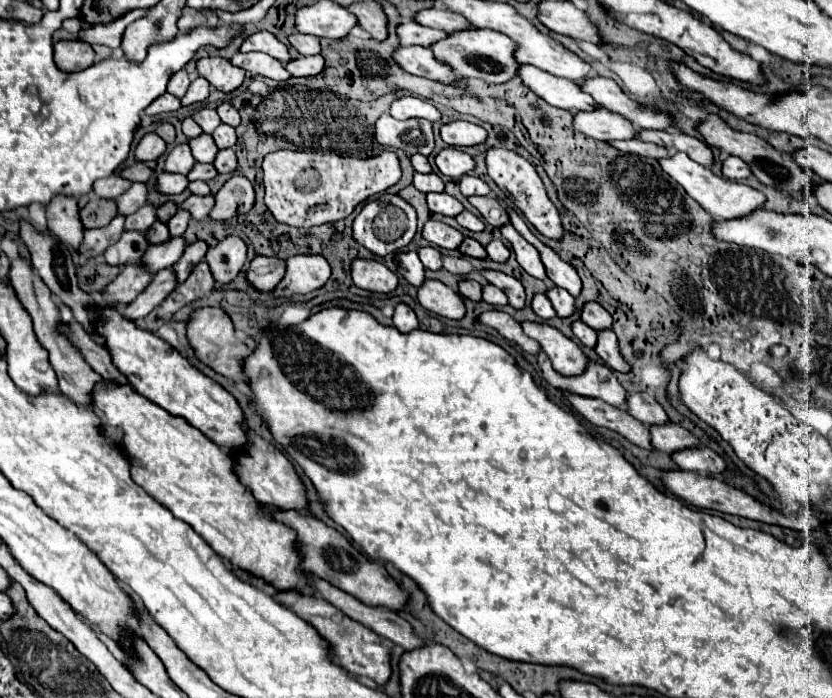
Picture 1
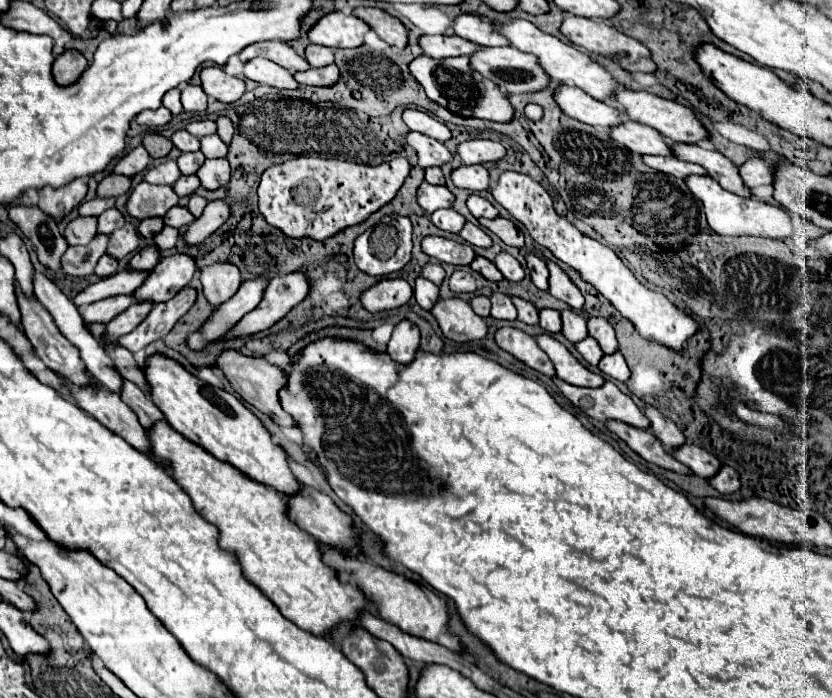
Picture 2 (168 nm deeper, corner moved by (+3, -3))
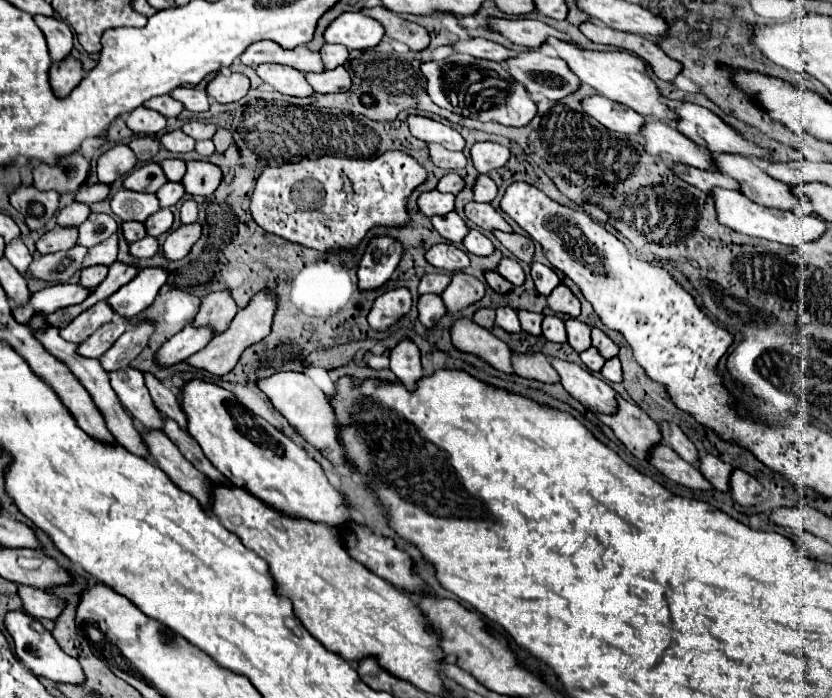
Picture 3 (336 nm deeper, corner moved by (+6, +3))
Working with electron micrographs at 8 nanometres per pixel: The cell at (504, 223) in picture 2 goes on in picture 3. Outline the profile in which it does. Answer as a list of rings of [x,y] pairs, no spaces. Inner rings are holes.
[[[494,232],[494,236],[500,240],[500,244],[504,248],[508,248],[518,260],[532,264],[532,256],[534,256],[534,242],[522,234],[506,234],[506,232]]]

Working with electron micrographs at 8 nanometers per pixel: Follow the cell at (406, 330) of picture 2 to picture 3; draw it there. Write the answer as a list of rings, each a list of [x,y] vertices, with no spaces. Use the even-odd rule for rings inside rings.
[[[402,340],[390,352],[390,370],[398,376],[406,390],[416,390],[416,382],[424,376],[420,350],[410,340]]]

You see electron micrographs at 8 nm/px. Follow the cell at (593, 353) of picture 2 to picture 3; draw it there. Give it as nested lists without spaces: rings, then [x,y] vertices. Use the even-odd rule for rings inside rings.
[[[594,346],[588,348],[586,352],[582,352],[580,358],[582,358],[582,362],[584,362],[592,372],[600,372],[602,366],[604,366],[604,362],[606,362],[604,358],[600,358],[600,354],[596,354],[596,348],[594,348]]]

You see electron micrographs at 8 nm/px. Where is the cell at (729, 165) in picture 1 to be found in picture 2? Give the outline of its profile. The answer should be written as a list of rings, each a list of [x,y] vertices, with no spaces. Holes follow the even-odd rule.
[[[751,158],[747,160],[745,164],[739,166],[739,174],[743,176],[743,182],[749,186],[749,188],[757,188],[761,184],[771,184],[773,180],[773,170],[771,170],[771,164],[769,162],[763,162],[759,158]]]

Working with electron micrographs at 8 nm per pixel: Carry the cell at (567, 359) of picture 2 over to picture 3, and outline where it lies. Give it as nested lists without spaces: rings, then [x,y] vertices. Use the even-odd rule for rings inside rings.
[[[550,358],[550,364],[562,378],[562,386],[590,412],[600,414],[616,414],[618,410],[618,394],[600,378],[594,378],[588,370],[580,368],[572,362],[562,362],[558,358]]]

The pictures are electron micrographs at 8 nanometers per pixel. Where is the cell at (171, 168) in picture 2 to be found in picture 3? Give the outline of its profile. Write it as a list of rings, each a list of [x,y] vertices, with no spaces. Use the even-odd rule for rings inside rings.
[[[148,162],[144,166],[138,166],[124,178],[122,188],[134,190],[134,192],[156,192],[166,182],[162,168],[156,162]]]

